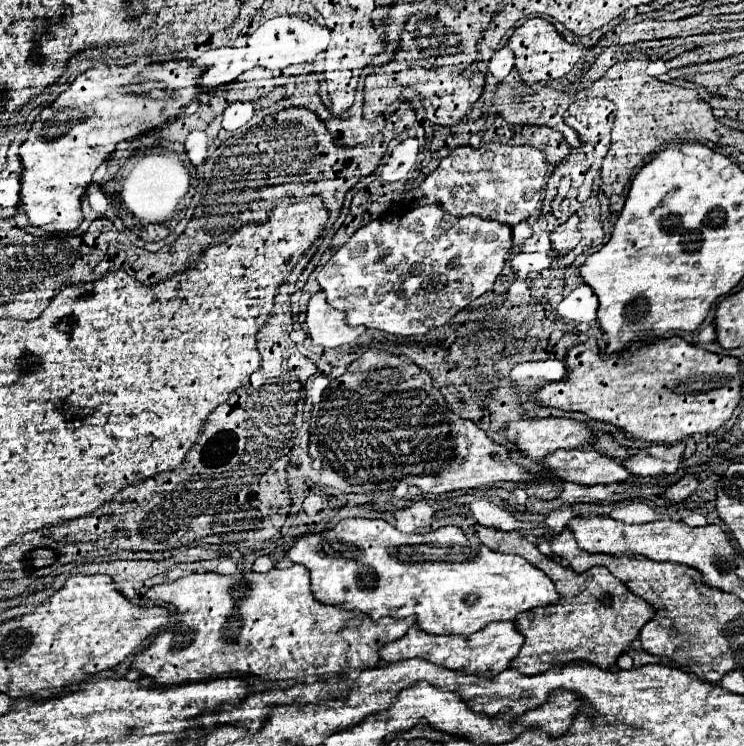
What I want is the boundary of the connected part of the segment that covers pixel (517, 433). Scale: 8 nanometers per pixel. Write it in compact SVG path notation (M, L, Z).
M562 417L520 419L512 421L506 429L506 441L514 443L522 455L534 461L556 449L576 449L592 443L592 431L586 423Z

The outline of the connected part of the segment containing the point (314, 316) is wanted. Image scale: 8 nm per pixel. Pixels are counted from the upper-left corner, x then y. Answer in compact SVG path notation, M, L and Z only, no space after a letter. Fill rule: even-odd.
M322 291L312 295L308 303L308 311L306 311L306 325L308 325L312 343L322 347L338 347L338 345L354 341L366 331L366 327L362 325L360 327L346 325L344 317L346 315L342 311L326 303L326 297Z

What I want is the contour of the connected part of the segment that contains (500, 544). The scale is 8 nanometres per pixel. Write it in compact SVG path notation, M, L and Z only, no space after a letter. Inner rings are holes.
M476 525L476 535L492 551L524 557L530 565L544 571L558 589L558 603L536 607L514 619L516 629L524 635L524 645L518 657L510 661L510 667L524 675L538 675L548 667L562 667L568 663L592 663L600 669L610 669L610 665L628 651L644 623L654 615L654 607L626 589L626 585L622 585L622 581L618 581L606 567L592 567L586 573L576 573L570 567L562 567L554 559L540 555L538 547L516 531L504 533Z

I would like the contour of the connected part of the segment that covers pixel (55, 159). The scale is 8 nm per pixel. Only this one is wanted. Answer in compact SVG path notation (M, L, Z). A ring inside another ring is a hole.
M98 65L78 75L76 81L64 93L60 93L60 97L50 107L42 109L42 113L36 117L28 133L28 139L20 147L20 159L24 163L20 201L22 201L22 209L26 211L26 217L38 229L74 231L82 223L80 199L86 187L92 183L94 171L102 163L106 163L108 155L116 149L116 143L136 139L140 133L164 125L166 121L178 117L182 109L188 107L190 103L202 103L202 95L196 89L190 89L190 91L184 91L182 87L134 89L134 85L112 85L104 69L120 69L120 65Z

